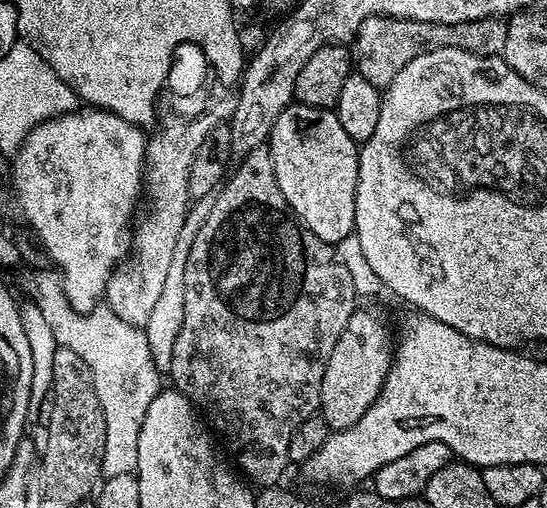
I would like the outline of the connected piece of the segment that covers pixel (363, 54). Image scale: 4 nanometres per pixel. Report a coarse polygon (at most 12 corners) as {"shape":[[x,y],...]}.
{"shape":[[370,17],[354,68],[386,89],[405,63],[438,49],[502,54],[507,21],[456,25]]}

